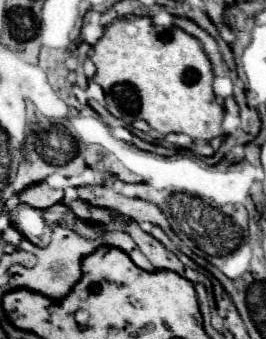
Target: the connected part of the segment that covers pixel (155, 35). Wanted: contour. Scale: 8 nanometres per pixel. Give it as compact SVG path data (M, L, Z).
M136 17L132 21L118 19L106 27L104 37L92 47L92 61L96 65L94 81L106 91L108 103L116 105L124 115L148 121L150 127L160 131L162 135L184 133L200 141L210 141L216 135L224 135L224 109L216 101L212 91L214 73L210 59L206 57L200 41L190 33L182 31L180 27L164 29L160 25L154 25L150 17Z

